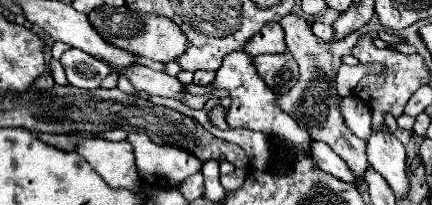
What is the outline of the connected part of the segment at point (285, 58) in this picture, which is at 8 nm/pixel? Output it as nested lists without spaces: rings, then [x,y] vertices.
[[[260,54],[254,58],[254,64],[262,76],[262,80],[268,84],[268,88],[280,96],[286,94],[298,80],[298,66],[292,54]]]

